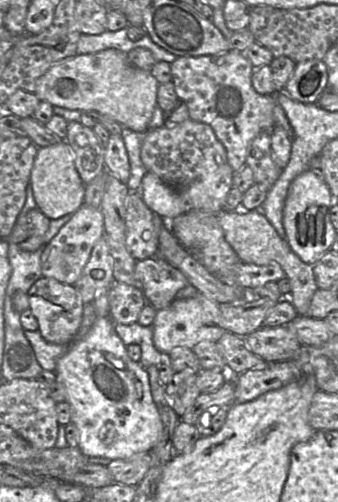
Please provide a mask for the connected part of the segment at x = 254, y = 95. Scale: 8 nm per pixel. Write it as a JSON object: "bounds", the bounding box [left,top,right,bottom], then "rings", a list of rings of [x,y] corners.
{"bounds":[171,50,276,172],"rings":[[[230,50],[216,55],[178,56],[171,63],[172,81],[178,98],[186,103],[189,118],[212,127],[225,147],[227,160],[234,172],[246,165],[248,147],[261,132],[274,126],[276,97],[261,95],[252,86],[254,67],[244,52]]]}

